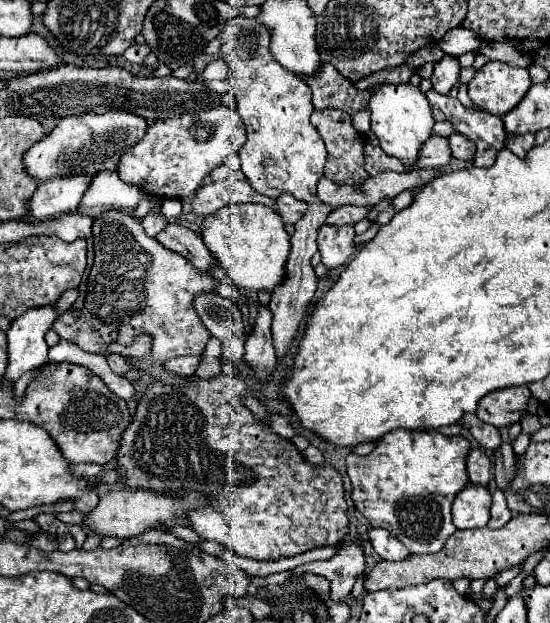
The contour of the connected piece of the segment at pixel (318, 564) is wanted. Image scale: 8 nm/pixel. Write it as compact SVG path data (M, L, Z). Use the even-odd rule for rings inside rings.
M344 539L340 551L328 561L310 561L292 569L292 575L302 575L304 571L322 575L330 579L330 597L338 601L346 601L356 579L364 575L364 551L352 539Z

